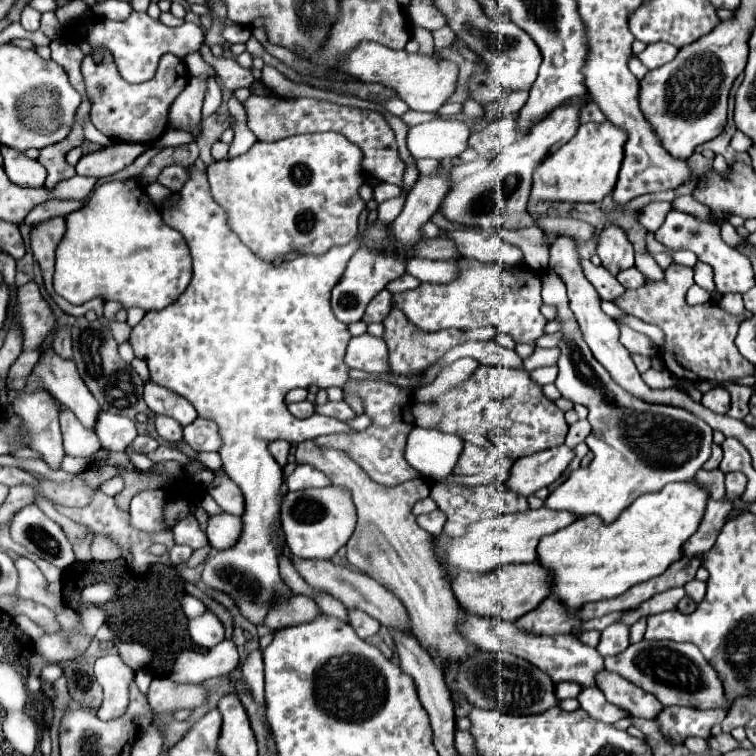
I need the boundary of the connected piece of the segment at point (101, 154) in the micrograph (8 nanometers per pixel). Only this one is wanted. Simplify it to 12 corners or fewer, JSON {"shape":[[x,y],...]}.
{"shape":[[115,142],[85,154],[75,170],[105,178],[129,166],[149,148]]}

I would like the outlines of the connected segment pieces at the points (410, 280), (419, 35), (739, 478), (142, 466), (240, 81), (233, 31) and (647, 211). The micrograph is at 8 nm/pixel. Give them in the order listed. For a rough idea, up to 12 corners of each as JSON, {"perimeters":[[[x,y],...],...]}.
{"perimeters":[[[411,274],[389,282],[391,294],[417,288],[419,280]],[[421,27],[413,29],[419,52],[434,54],[432,33]],[[741,472],[725,474],[727,498],[739,498],[747,478]],[[125,450],[129,460],[139,470],[151,470],[155,466],[145,454]],[[203,44],[201,54],[227,90],[249,88],[251,70],[235,60],[215,58]],[[231,26],[221,32],[229,44],[247,42],[251,30],[243,26]],[[653,202],[641,210],[645,230],[655,232],[671,210],[669,202]]]}

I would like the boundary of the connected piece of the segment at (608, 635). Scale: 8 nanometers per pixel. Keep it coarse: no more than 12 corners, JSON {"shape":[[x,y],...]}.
{"shape":[[617,622],[601,632],[601,656],[621,654],[629,646],[629,626]]}

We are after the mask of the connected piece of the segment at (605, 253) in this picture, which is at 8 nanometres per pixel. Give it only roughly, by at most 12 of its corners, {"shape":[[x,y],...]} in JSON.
{"shape":[[613,222],[597,234],[597,256],[613,276],[635,264],[627,232]]}

